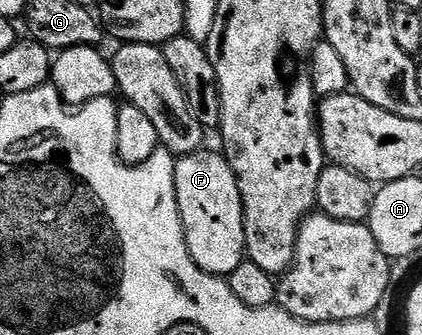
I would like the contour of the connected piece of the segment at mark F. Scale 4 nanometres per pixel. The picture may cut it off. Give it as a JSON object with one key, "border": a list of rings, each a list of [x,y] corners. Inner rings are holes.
{"border":[[[202,148],[194,154],[183,154],[177,158],[175,196],[191,260],[195,260],[203,272],[227,276],[247,261],[243,204],[231,164],[224,153],[217,151],[216,154],[209,149]]]}

